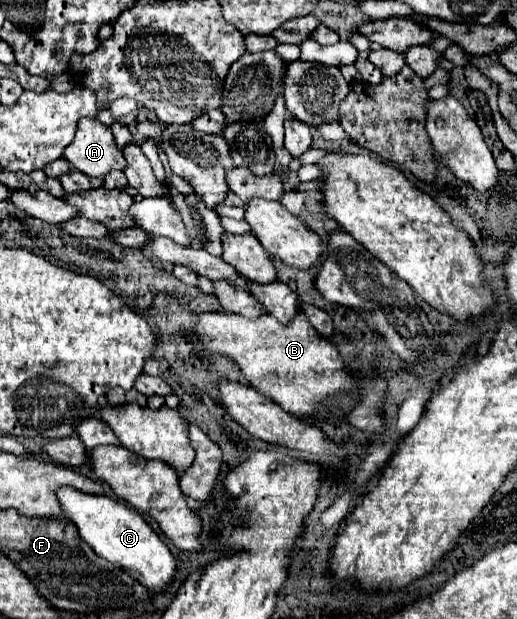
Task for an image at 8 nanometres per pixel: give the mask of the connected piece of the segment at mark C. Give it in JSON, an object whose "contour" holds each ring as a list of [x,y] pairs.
{"contour":[[[60,486],[56,490],[56,498],[60,502],[62,514],[76,526],[80,538],[90,548],[94,548],[100,558],[126,570],[134,580],[138,580],[152,592],[162,592],[166,588],[176,572],[176,562],[168,546],[134,508],[108,496],[80,492],[72,486]]]}

